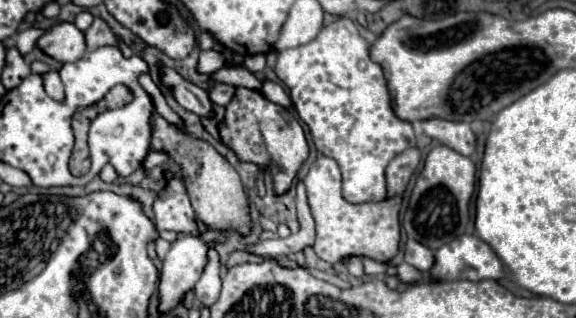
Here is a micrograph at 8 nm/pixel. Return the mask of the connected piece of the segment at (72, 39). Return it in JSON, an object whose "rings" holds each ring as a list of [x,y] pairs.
{"rings":[[[58,23],[40,37],[38,47],[60,63],[78,61],[86,51],[84,33],[74,23]]]}

